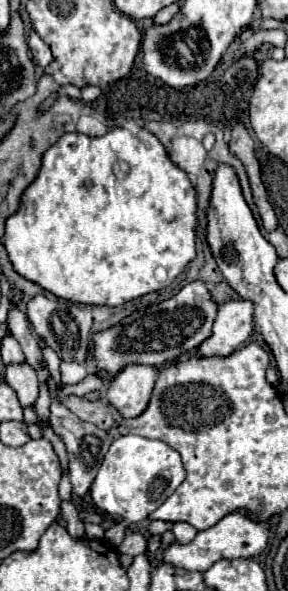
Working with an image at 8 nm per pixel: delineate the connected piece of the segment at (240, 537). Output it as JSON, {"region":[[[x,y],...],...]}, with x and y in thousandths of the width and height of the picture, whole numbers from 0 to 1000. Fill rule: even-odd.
{"region":[[[809,865],[788,875],[774,875],[753,888],[740,888],[733,895],[691,898],[663,919],[649,919],[649,922],[615,919],[615,915],[594,919],[566,932],[566,953],[587,953],[622,963],[649,963],[649,966],[712,966],[712,963],[726,963],[726,956],[740,956],[767,946],[830,946],[830,942],[906,939],[913,929],[927,926],[927,912],[934,912],[927,885],[865,882],[851,865]]]}

